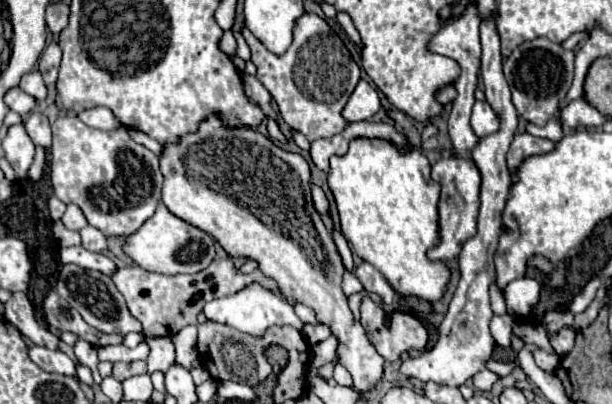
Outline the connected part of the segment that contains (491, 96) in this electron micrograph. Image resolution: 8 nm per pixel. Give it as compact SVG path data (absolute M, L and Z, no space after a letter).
M492 17L484 19L480 25L480 41L482 41L482 81L484 81L484 93L486 101L498 111L502 123L500 129L492 135L486 135L478 141L476 149L472 151L474 163L478 163L478 169L482 173L482 187L480 187L480 213L478 213L478 233L468 239L462 245L458 263L460 263L460 283L454 293L454 299L450 303L450 309L440 325L440 339L430 351L424 351L420 357L412 357L402 361L400 371L406 377L420 379L424 383L436 381L442 385L456 385L460 387L466 379L474 377L478 371L486 369L486 361L492 359L494 339L490 335L490 319L492 319L492 307L490 307L490 285L496 281L496 269L494 269L494 251L498 247L500 227L502 227L502 209L506 205L506 199L510 195L510 173L506 167L506 153L512 143L518 115L514 111L512 99L510 99L510 87L502 73L502 57L500 57L500 37L496 29L496 21Z

